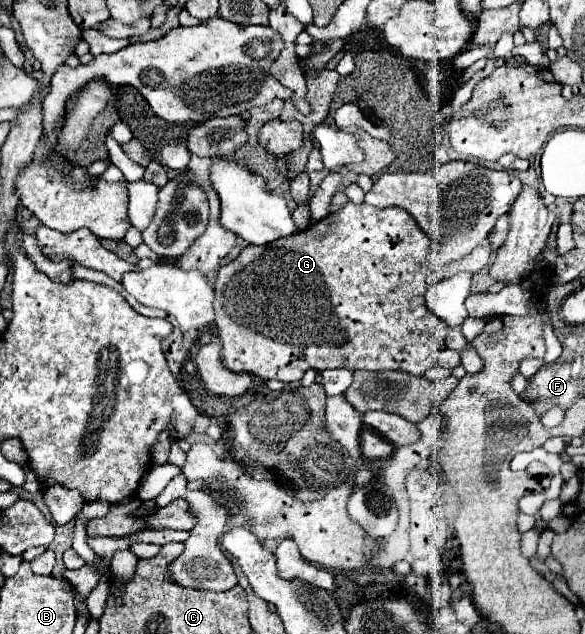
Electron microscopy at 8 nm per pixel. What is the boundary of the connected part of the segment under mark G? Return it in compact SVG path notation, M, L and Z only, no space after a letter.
M347 203L341 211L327 215L325 219L317 221L315 227L309 227L305 231L299 231L291 237L283 237L277 239L269 245L247 245L241 255L223 265L217 273L215 279L215 325L219 329L219 337L223 343L223 363L231 369L231 371L245 371L245 373L253 373L261 379L277 379L277 381L301 381L303 373L307 369L317 369L317 371L325 371L325 369L367 369L367 371L387 371L387 369L399 369L411 375L425 375L429 367L433 367L441 355L441 351L445 349L445 333L447 333L447 325L429 311L429 307L425 305L425 291L427 287L431 287L431 283L437 283L439 279L445 279L447 275L455 275L459 271L467 271L471 275L481 273L489 263L491 263L491 237L493 233L489 233L475 249L471 255L467 255L463 261L455 261L455 263L447 263L441 269L433 269L429 267L429 253L431 253L431 237L423 235L423 231L419 231L419 225L415 223L415 219L411 219L411 215L407 215L407 211L403 211L403 207L371 207L367 203L355 205L355 203Z

